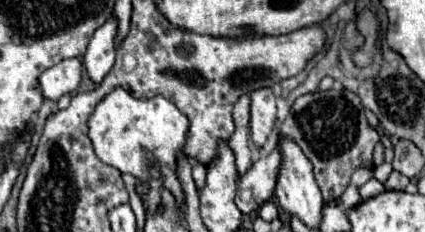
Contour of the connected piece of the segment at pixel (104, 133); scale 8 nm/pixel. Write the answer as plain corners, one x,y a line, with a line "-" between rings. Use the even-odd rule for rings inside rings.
116,87
112,89
96,107
88,119
88,137
94,145
94,151
100,161
116,167
122,173
132,173
136,179
144,177
160,177
164,175
164,187
174,193
176,201
184,201
182,185
174,173
176,157
182,151
182,143
186,139
188,119
178,111
178,107
164,99
162,95
154,95
150,99
134,97
130,91
-
158,159
160,171
148,169
148,165

